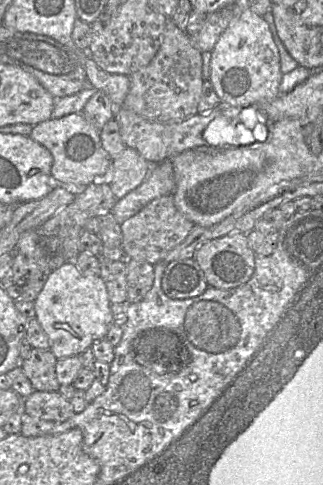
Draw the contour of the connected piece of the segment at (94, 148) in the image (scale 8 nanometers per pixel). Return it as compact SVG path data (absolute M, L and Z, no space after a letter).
M82 113L40 122L33 126L29 136L50 151L53 157L51 176L62 183L62 188L75 195L93 183L96 176L104 175L112 164L113 159L101 145L100 131Z

